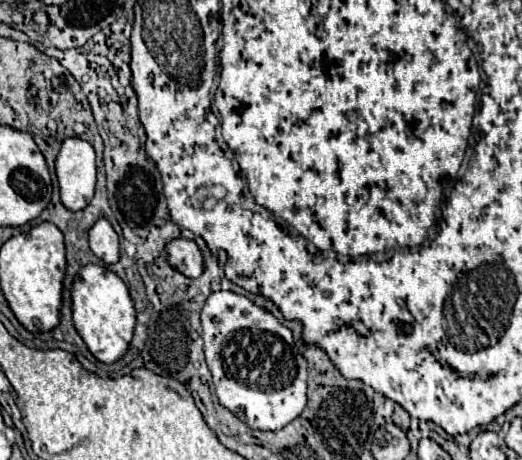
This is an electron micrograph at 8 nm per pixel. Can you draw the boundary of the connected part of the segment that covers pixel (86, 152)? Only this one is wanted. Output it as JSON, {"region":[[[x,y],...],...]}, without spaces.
{"region":[[[68,137],[62,141],[56,157],[56,175],[60,187],[60,201],[70,211],[84,209],[96,187],[96,155],[88,141]]]}

